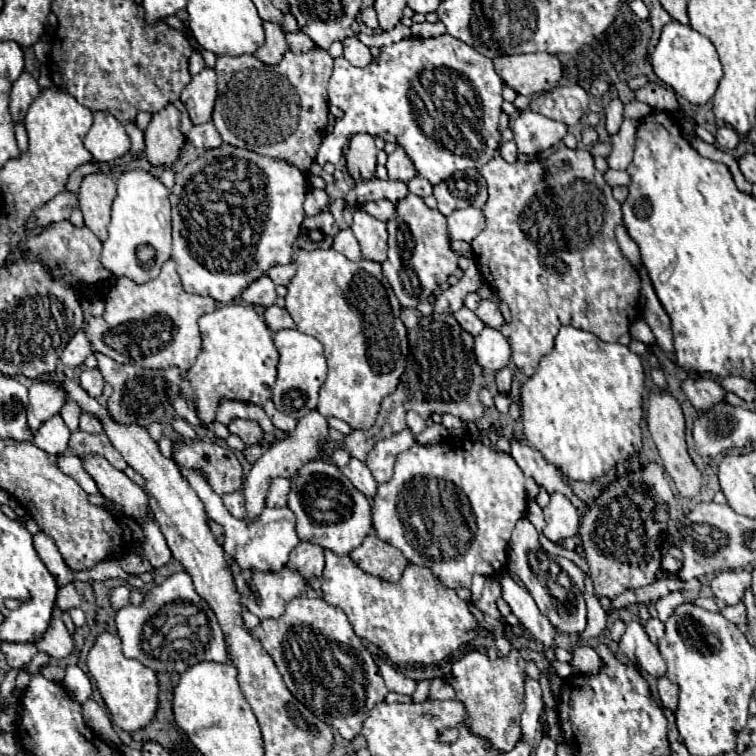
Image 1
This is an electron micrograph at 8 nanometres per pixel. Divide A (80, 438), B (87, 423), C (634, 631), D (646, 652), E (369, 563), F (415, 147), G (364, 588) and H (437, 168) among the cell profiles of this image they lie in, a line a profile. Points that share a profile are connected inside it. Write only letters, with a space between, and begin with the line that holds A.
A
B
C D
E
F H
G

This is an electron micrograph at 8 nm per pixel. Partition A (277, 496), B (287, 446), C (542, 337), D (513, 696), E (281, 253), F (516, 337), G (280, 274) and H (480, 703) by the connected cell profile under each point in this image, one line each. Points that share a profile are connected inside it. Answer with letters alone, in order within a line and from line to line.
A
B
C F
D H
E
G

